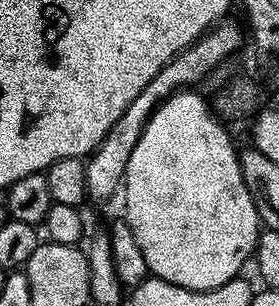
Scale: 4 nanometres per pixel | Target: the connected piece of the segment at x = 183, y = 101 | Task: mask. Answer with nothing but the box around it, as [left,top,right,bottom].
[125,91,261,289]

